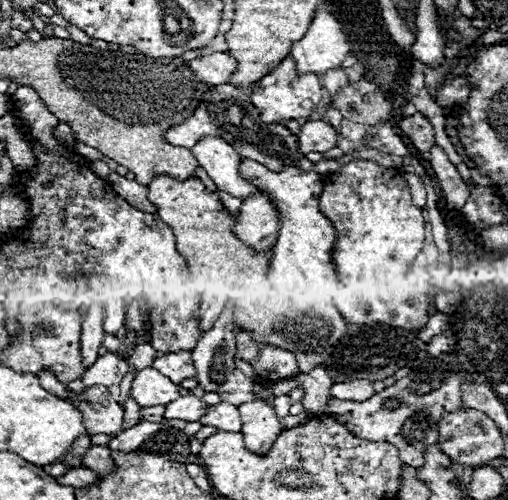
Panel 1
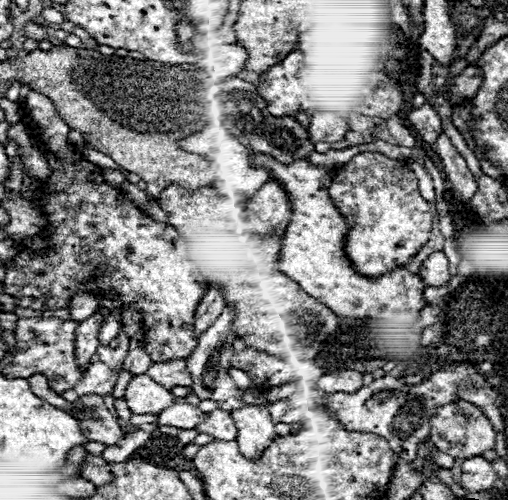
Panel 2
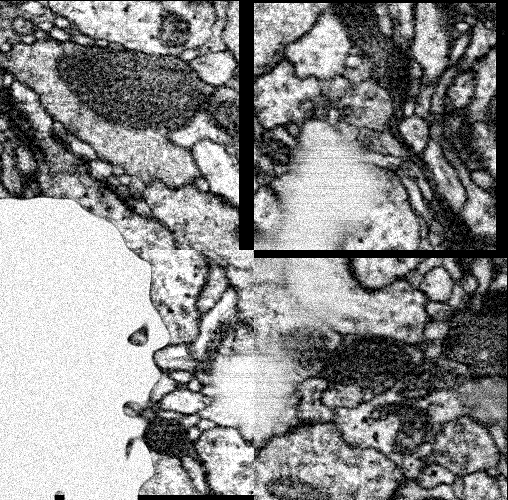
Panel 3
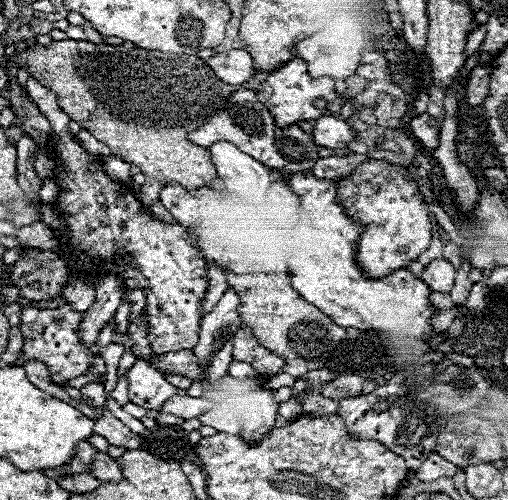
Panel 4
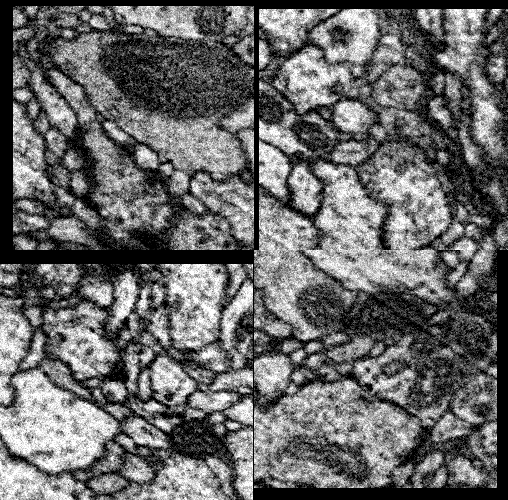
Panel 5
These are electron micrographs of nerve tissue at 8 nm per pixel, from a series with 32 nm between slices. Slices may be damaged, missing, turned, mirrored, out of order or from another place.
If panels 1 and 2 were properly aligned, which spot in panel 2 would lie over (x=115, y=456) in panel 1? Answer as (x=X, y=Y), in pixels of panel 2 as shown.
(x=108, y=464)

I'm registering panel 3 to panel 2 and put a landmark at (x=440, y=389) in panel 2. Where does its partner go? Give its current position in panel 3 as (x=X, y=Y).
(x=441, y=405)

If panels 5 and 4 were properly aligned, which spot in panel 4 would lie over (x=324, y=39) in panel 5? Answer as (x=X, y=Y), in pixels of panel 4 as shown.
(x=309, y=53)

